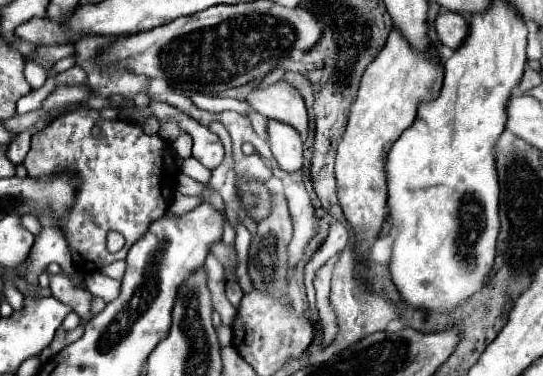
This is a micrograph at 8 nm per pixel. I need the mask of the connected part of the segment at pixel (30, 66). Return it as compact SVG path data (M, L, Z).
M29 59L29 61L25 61L25 79L27 79L27 83L33 89L37 89L37 87L41 87L45 83L47 73L45 73L45 69L39 63L35 63L35 61Z

